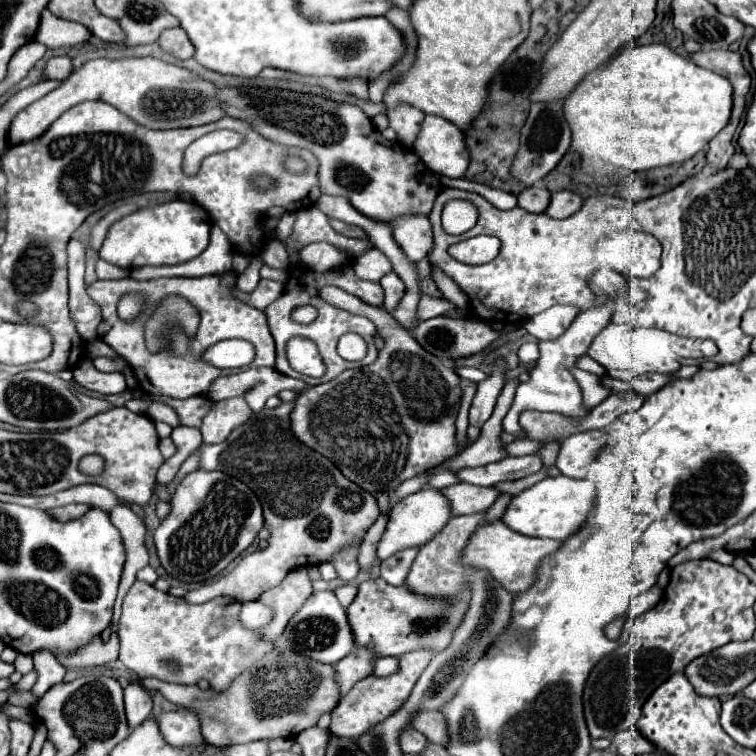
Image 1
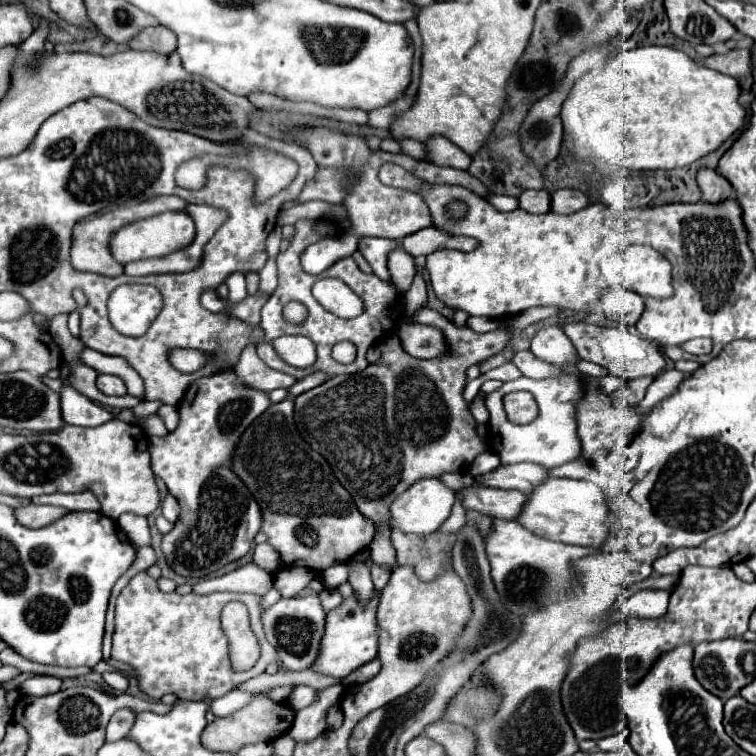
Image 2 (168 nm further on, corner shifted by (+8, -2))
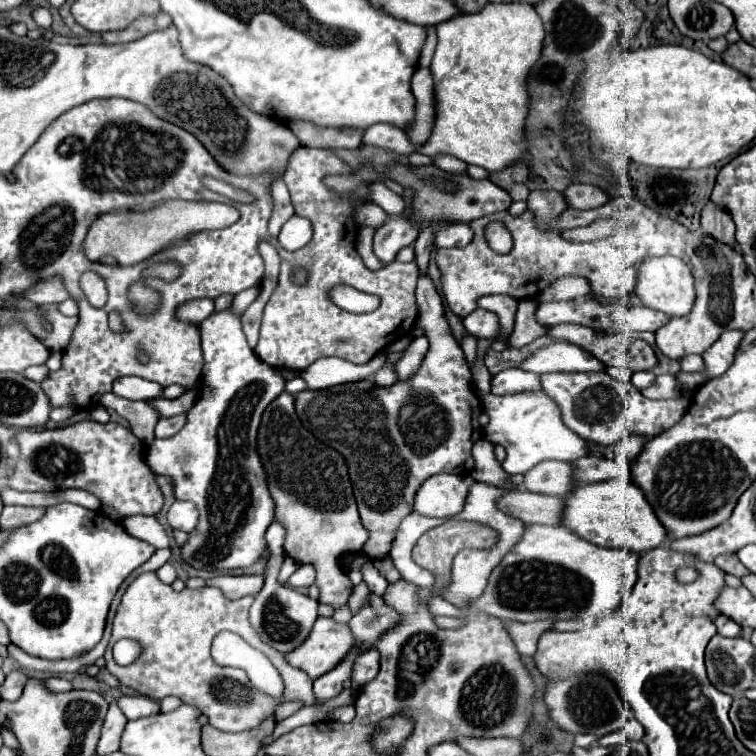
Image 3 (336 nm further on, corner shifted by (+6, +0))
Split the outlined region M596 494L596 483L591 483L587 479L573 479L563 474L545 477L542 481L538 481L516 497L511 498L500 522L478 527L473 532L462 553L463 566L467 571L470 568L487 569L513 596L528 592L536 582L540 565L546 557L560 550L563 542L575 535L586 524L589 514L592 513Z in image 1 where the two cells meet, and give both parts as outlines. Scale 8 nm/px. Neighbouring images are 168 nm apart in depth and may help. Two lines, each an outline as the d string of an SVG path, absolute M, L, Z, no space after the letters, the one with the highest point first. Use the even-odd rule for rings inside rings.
M563 474L547 476L511 498L500 522L505 522L510 529L528 537L565 542L586 524L589 514L592 513L596 494L596 483L587 479L573 479Z
M495 522L478 527L473 532L462 553L461 562L467 571L470 568L487 569L504 589L516 596L532 588L539 576L540 565L547 556L552 556L562 546L563 542L556 539L528 537L510 529L505 522Z

